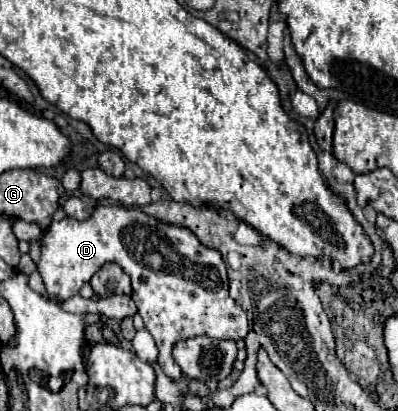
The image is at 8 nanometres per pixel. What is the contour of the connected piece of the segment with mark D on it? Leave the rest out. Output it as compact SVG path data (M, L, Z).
M98 205L86 221L76 221L72 217L66 217L62 221L50 223L46 233L42 235L42 257L38 263L38 273L42 275L46 293L56 295L60 299L70 299L108 261L118 263L124 269L124 273L132 279L132 299L138 307L140 317L144 319L146 329L150 331L150 335L158 345L160 351L158 363L162 365L162 369L170 379L182 377L180 367L172 359L172 347L176 341L198 337L198 335L238 341L248 335L246 313L238 305L238 301L234 301L228 293L228 275L220 251L204 247L190 229L170 225L164 221L158 223L154 217L142 213L138 207Z

